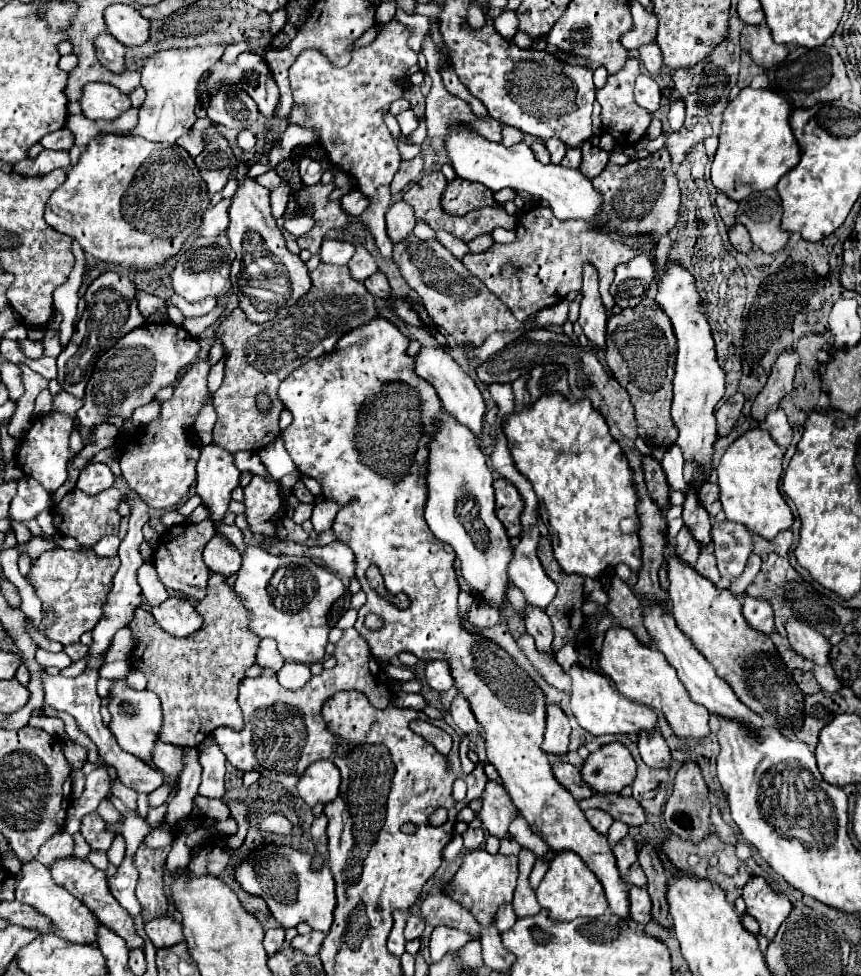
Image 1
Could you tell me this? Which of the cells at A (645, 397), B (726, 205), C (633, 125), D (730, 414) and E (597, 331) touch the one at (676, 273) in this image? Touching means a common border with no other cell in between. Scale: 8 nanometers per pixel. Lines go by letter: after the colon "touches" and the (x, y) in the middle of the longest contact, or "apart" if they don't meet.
A: touches (674, 366)
B: apart
C: apart
D: touches (715, 424)
E: apart

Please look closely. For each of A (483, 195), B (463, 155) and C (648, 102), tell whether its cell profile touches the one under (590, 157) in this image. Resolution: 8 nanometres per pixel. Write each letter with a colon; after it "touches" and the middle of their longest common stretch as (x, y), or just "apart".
A: apart
B: touches (584, 174)
C: apart

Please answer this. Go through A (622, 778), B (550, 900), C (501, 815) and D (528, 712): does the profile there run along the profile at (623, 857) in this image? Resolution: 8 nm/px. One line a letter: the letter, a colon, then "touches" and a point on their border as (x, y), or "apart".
A: apart
B: apart
C: apart
D: touches (616, 864)

